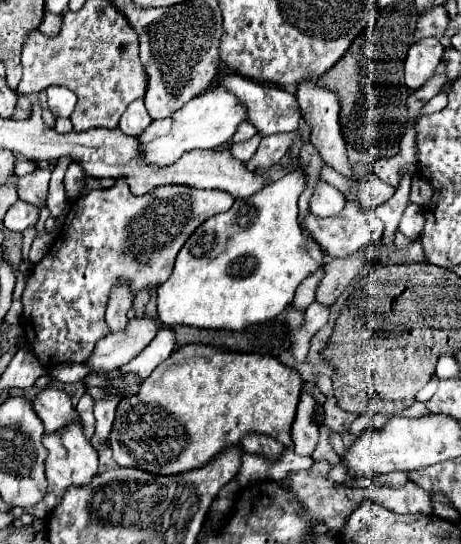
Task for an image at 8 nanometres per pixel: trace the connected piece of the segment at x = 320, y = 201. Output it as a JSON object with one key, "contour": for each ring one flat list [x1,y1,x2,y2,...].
{"contour":[[321,182,315,188,315,192,309,200,309,206,311,206,311,214,317,218,337,216,345,206,345,196,337,188,333,188,331,184]]}

